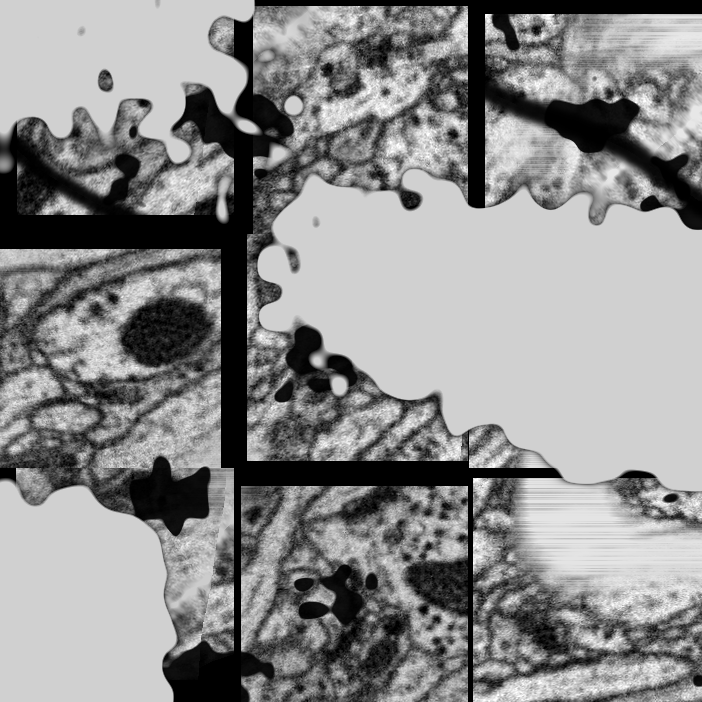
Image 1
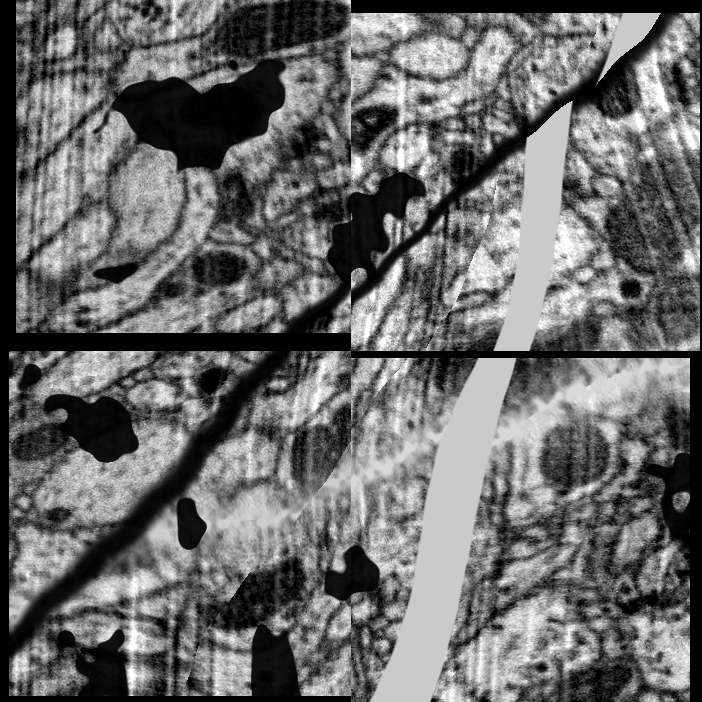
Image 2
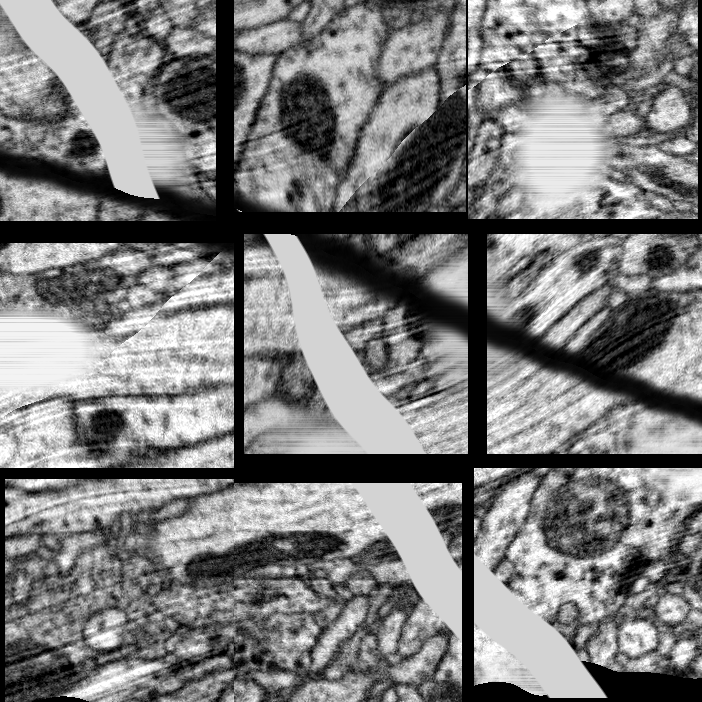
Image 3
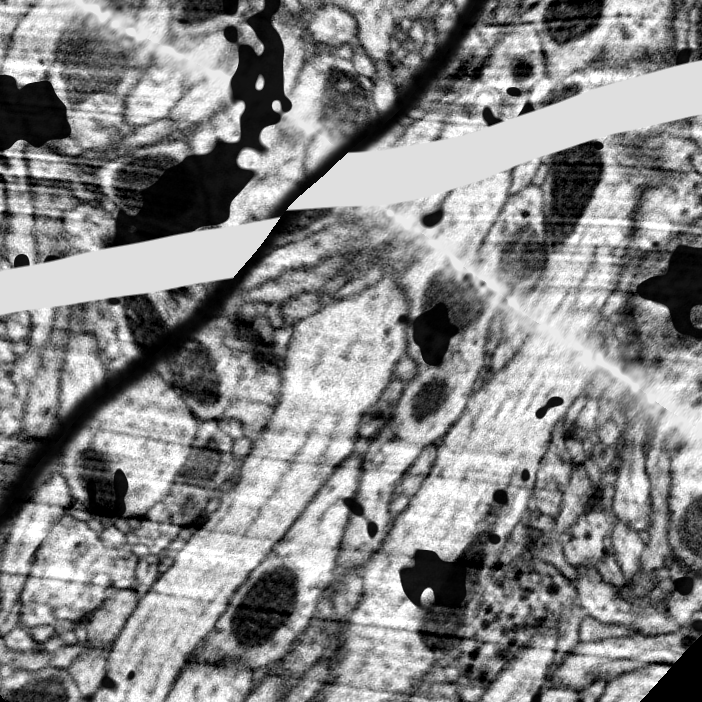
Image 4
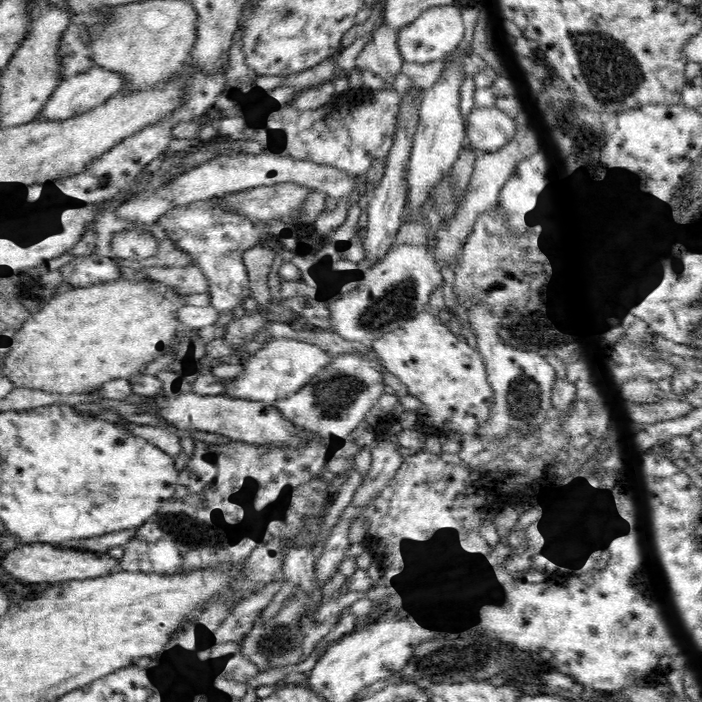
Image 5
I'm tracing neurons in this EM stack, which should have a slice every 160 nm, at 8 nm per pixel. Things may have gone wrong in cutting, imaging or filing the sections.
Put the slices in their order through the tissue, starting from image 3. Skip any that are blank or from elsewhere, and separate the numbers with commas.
3, 4, 1, 5, 2

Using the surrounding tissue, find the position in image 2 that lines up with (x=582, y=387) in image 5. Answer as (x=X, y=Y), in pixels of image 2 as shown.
(x=639, y=423)

